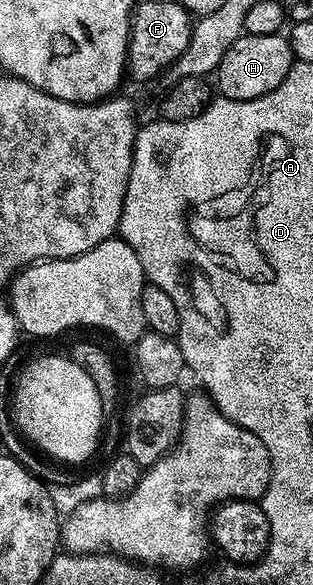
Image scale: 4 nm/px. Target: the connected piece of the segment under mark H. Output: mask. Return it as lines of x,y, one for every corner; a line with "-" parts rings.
283,34
270,37
254,37
253,35
241,35
230,49
226,49
226,57
216,66
214,72
215,90
223,98
237,99
238,101
250,101
262,97
266,93
276,91
282,81
286,81
286,73
290,73
294,56
292,46
288,44

